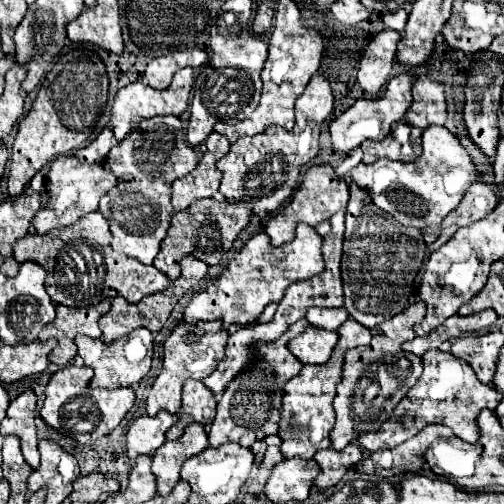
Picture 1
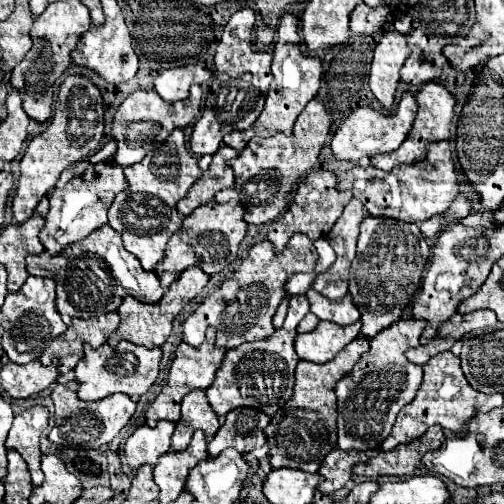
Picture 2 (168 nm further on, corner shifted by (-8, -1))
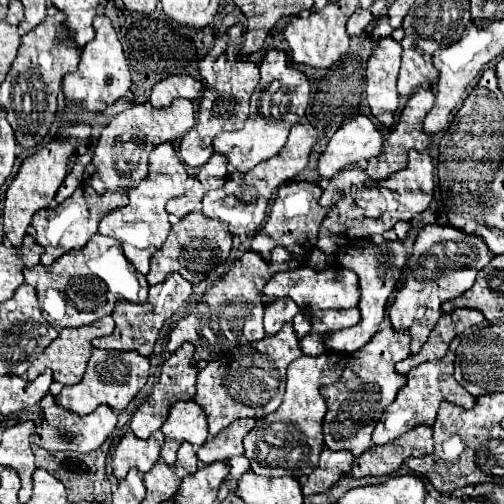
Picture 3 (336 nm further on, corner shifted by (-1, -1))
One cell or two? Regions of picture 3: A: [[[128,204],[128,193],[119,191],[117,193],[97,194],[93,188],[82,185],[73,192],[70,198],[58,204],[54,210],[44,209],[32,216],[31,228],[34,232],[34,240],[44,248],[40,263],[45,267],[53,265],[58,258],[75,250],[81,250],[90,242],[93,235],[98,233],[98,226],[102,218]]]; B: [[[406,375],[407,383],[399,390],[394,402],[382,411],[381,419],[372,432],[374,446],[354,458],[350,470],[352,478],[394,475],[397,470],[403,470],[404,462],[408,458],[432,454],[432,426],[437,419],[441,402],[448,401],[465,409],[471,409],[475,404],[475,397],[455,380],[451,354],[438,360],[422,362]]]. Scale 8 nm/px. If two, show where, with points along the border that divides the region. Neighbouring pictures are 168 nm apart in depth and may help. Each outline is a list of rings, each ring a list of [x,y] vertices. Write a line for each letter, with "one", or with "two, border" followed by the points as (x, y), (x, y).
A: one
B: two, border (431, 426), (425, 424), (415, 425), (403, 435), (391, 441), (374, 445)

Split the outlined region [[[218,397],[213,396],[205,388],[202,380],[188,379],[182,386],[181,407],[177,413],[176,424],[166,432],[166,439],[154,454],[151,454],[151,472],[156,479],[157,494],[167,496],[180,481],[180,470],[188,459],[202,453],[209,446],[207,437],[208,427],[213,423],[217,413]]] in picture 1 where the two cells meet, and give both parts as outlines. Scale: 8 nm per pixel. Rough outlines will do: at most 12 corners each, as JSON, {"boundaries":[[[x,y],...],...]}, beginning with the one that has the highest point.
{"boundaries":[[[202,380],[182,386],[176,424],[166,432],[174,441],[186,426],[209,427],[217,413],[218,397]],[[193,423],[151,454],[157,494],[167,496],[188,459],[209,446],[208,427]]]}

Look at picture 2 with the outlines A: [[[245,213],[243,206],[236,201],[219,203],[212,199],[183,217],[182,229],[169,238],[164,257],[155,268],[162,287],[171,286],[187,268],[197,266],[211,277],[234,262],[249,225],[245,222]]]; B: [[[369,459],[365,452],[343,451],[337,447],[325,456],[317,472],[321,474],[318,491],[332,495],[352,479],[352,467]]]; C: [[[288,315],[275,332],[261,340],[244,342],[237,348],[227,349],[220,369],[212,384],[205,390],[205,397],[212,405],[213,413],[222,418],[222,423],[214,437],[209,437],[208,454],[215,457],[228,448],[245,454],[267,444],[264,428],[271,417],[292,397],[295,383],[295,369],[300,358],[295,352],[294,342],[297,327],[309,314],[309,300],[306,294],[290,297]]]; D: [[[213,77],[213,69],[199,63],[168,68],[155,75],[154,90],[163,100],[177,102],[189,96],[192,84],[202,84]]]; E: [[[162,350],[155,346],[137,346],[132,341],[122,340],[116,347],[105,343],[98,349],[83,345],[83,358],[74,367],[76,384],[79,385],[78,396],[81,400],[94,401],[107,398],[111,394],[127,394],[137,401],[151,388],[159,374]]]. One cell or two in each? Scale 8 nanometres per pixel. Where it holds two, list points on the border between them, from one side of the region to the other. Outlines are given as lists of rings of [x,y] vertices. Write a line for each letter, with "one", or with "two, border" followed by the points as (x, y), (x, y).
A: one
B: one
C: two, border (270, 417), (261, 409), (241, 405), (229, 411), (222, 418)
D: one
E: one

